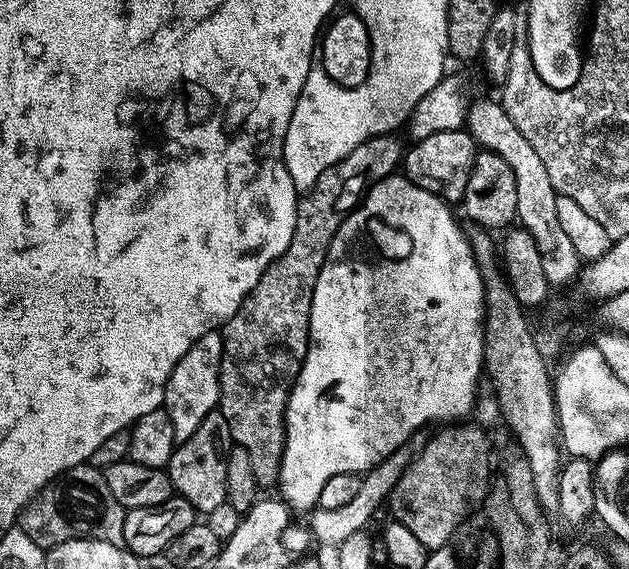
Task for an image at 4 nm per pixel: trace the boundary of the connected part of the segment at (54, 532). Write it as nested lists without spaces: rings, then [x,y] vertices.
[[[89,463],[78,464],[75,468],[69,468],[67,472],[54,480],[49,480],[36,495],[26,503],[26,507],[20,513],[20,526],[36,546],[44,550],[56,547],[69,540],[99,540],[100,542],[112,542],[122,544],[124,538],[124,518],[127,509],[123,508],[112,490],[108,490],[108,482],[105,475],[99,469]]]

